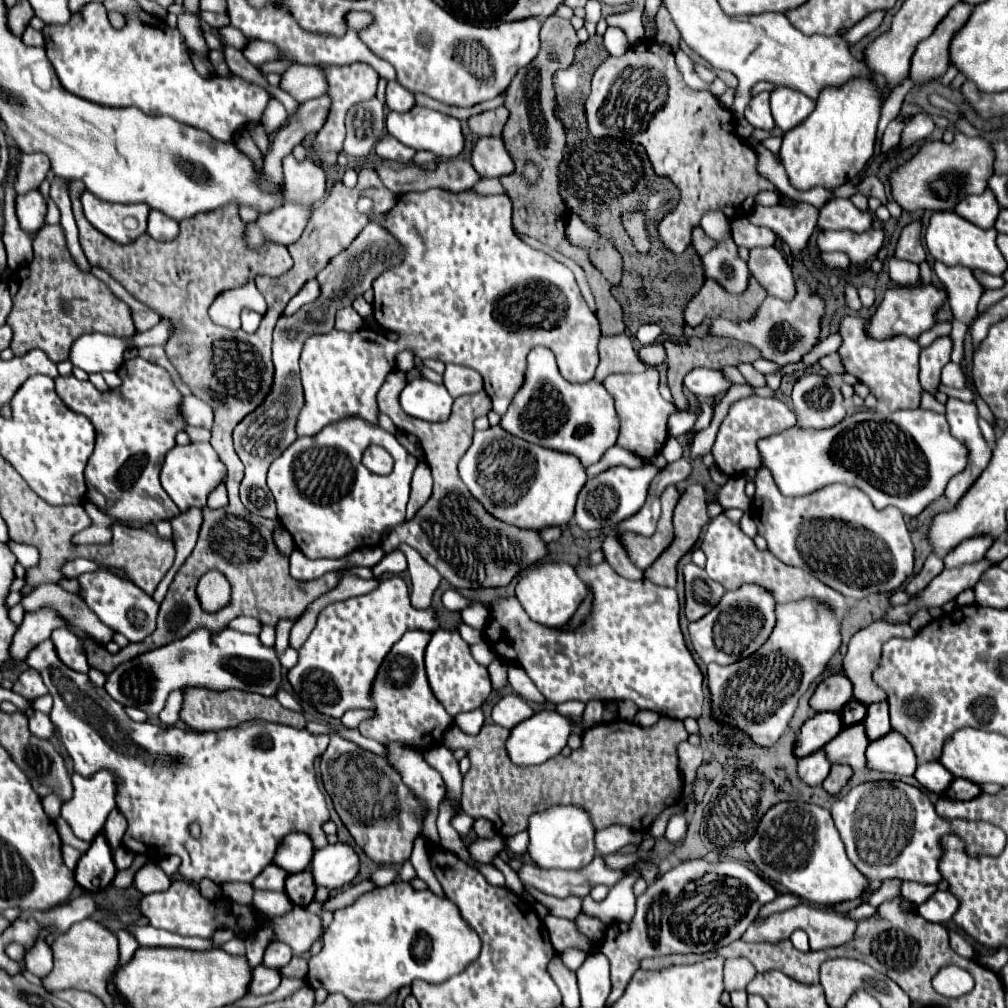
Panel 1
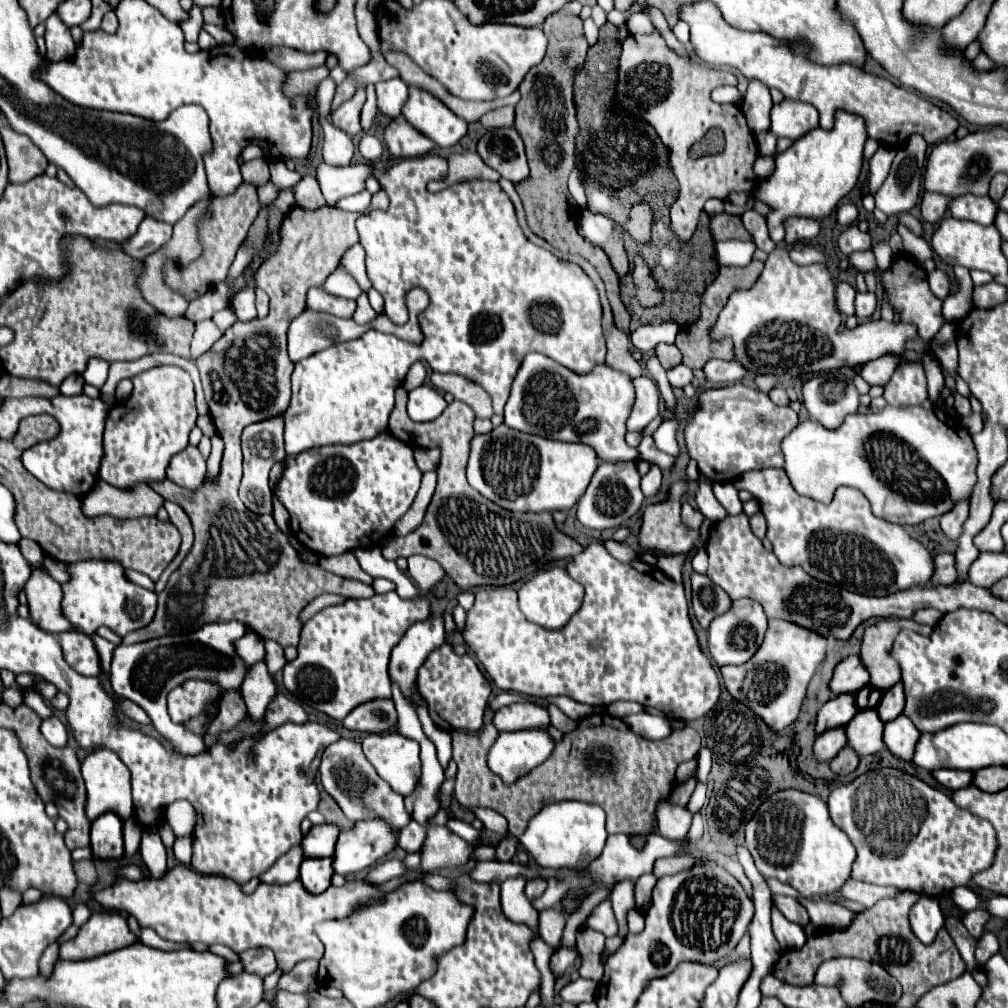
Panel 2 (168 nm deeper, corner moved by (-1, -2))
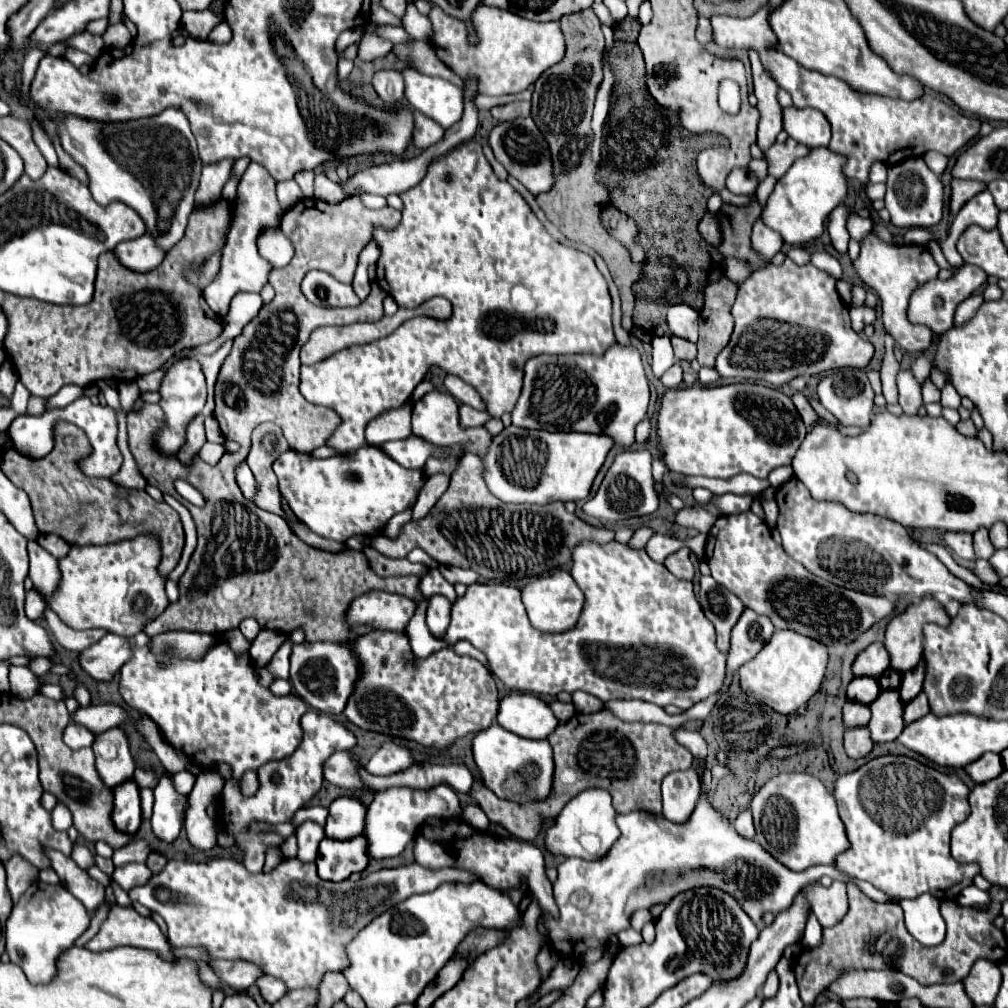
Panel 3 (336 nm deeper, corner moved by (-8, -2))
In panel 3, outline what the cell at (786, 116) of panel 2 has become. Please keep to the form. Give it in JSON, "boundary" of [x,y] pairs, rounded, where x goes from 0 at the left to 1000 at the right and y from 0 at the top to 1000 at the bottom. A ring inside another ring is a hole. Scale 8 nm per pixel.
{"boundary":[[[787,105],[779,107],[777,127],[785,137],[803,147],[820,145],[824,139],[824,125],[813,109],[793,109]]]}

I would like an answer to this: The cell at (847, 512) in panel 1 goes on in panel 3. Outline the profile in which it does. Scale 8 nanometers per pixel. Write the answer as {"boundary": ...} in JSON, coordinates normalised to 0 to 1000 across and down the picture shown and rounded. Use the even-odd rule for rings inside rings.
{"boundary":[[[781,476],[775,484],[769,488],[769,496],[773,500],[773,516],[771,526],[777,536],[779,548],[797,560],[805,569],[826,577],[830,581],[842,583],[842,585],[854,585],[868,591],[904,591],[904,593],[916,593],[916,591],[928,591],[934,597],[951,595],[951,597],[967,597],[971,593],[971,587],[967,587],[961,579],[957,579],[953,573],[945,571],[924,548],[912,544],[900,530],[900,526],[880,514],[874,514],[870,510],[848,510],[840,506],[832,498],[813,498],[807,496],[803,486],[791,476]]]}

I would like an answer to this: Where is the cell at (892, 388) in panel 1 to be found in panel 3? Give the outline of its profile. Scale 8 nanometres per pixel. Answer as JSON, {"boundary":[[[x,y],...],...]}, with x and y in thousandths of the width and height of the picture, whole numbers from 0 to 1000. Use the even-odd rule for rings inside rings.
{"boundary":[[[902,367],[892,369],[892,401],[898,411],[910,411],[912,403],[916,401],[914,383]]]}

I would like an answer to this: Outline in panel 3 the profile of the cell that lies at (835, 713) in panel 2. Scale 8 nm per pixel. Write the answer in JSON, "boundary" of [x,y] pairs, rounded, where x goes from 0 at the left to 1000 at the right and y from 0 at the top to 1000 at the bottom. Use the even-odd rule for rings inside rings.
{"boundary":[[[850,671],[844,675],[840,681],[840,690],[842,692],[852,692],[852,696],[866,696],[874,687],[872,675],[866,671]]]}

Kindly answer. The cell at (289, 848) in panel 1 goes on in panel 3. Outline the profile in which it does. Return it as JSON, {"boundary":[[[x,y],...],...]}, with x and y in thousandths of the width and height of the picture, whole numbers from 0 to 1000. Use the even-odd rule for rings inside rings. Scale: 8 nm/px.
{"boundary":[[[336,790],[326,800],[322,817],[324,831],[352,831],[362,823],[364,800],[354,790]]]}

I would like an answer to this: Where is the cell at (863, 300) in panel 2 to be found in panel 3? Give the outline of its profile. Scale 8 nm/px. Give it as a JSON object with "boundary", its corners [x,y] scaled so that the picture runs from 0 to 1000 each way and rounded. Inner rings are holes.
{"boundary":[[[858,302],[852,306],[844,306],[844,325],[850,331],[856,329],[856,325],[866,321],[866,319],[868,319],[868,308],[866,306],[860,306]]]}

